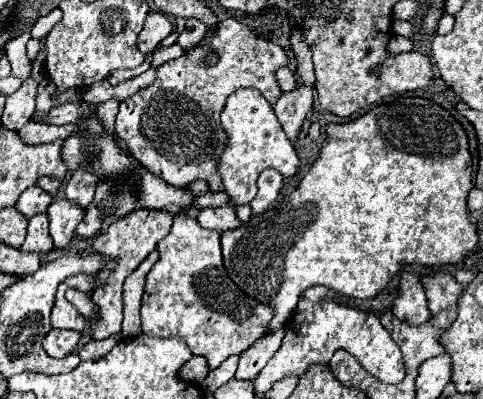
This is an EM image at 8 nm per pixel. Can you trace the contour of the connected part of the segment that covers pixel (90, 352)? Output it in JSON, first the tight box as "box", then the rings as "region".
{"box":[78,334,122,361],"region":[[[117,334],[117,337],[108,337],[103,340],[91,340],[79,350],[78,354],[82,361],[100,359],[107,351],[111,351],[113,346],[121,339],[122,335]]]}

